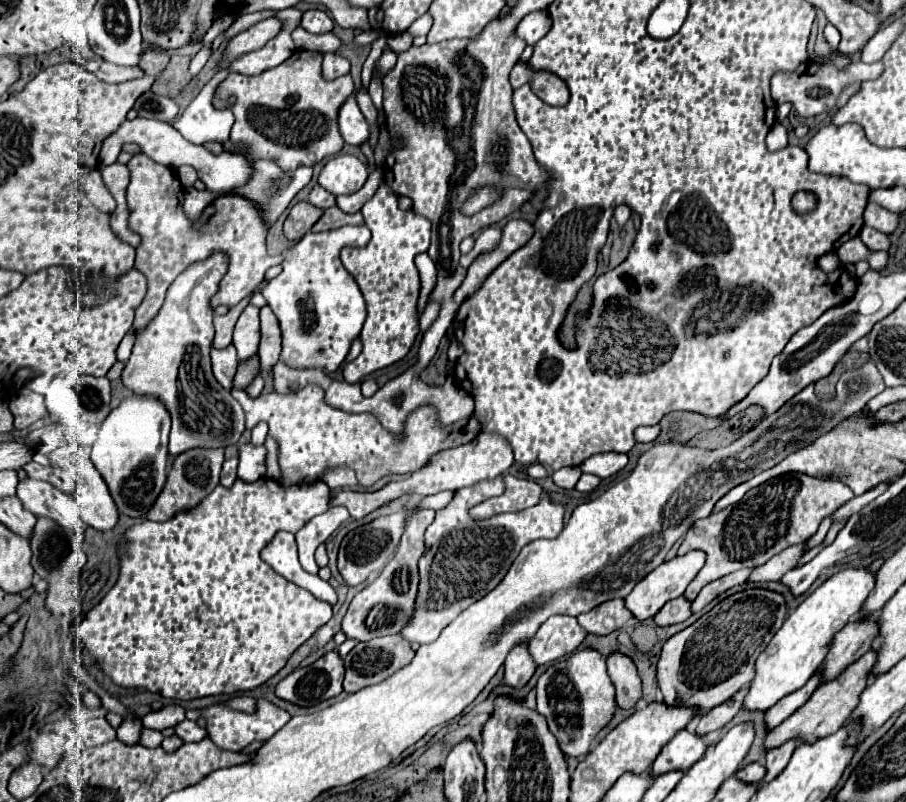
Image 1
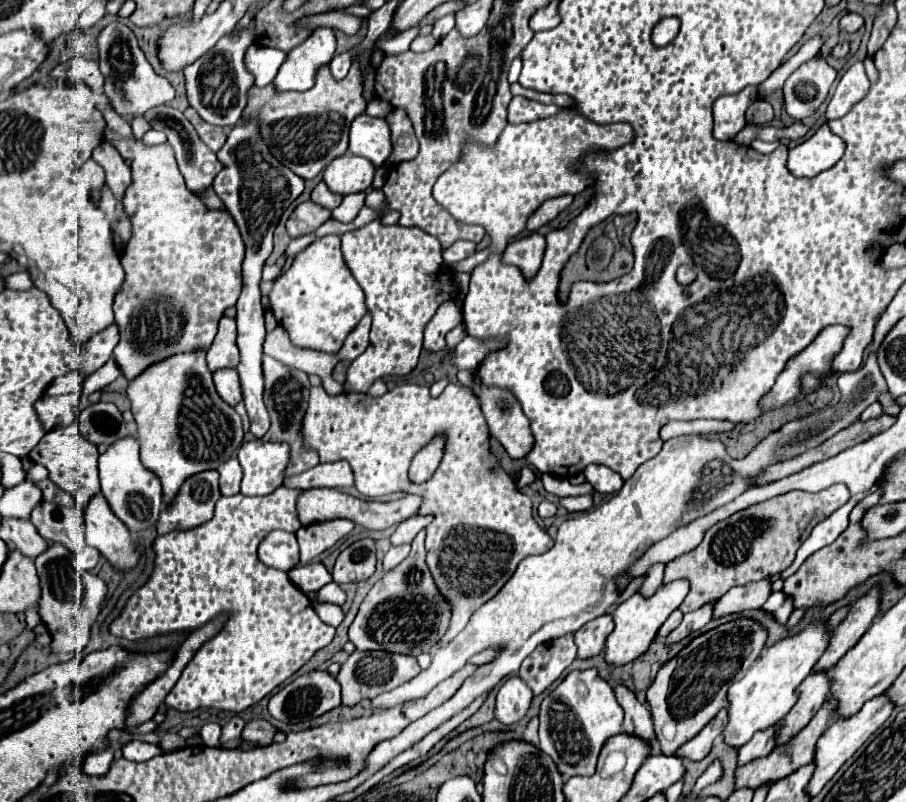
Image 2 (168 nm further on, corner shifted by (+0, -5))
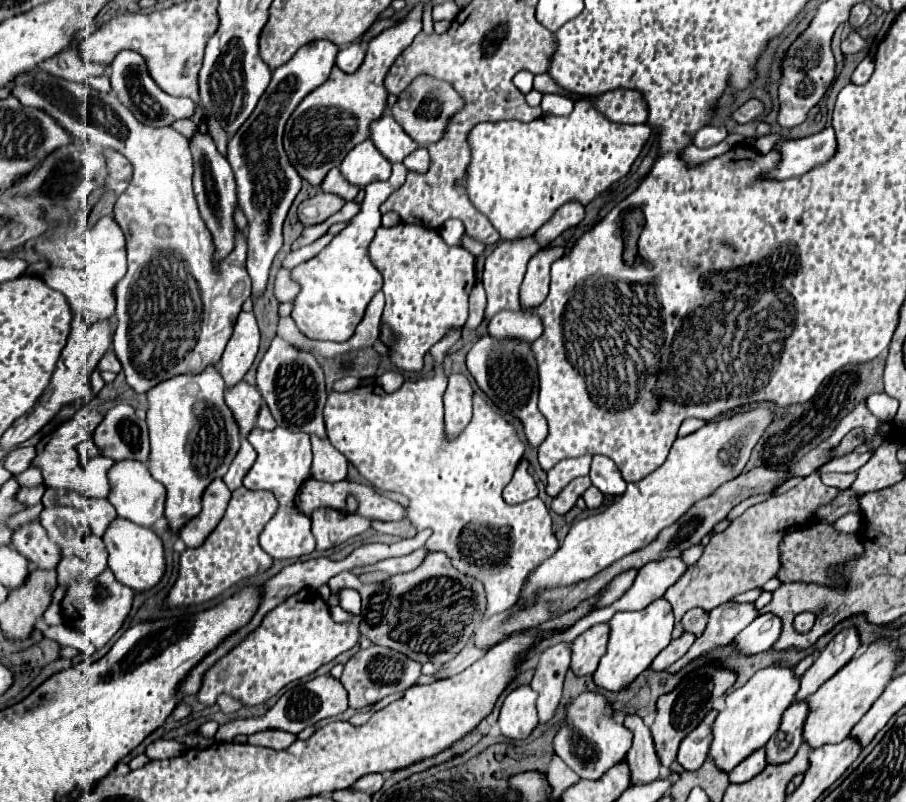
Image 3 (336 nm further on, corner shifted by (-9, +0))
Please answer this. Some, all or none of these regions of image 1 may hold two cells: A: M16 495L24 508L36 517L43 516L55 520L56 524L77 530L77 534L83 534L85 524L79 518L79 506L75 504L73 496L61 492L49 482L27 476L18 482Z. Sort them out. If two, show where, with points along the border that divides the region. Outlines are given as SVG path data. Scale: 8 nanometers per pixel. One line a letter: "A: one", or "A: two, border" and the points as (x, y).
A: one

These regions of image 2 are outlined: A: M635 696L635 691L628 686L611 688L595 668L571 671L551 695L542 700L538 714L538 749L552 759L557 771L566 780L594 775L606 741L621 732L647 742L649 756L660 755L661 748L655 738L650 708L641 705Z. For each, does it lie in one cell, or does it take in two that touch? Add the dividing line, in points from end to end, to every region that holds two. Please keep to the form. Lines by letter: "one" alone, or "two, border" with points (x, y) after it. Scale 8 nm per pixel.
A: two, border (614, 688), (614, 697), (623, 712), (621, 723), (623, 731)

